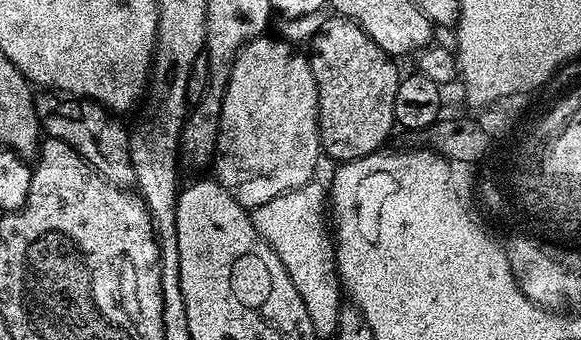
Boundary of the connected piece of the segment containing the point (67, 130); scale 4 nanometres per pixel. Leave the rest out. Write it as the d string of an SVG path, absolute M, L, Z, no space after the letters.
M40 93L35 100L36 115L47 138L66 141L66 145L78 152L92 166L92 170L97 171L108 183L125 189L135 188L134 165L130 161L128 148L130 131L116 120L119 118L98 103L65 97L60 93Z

